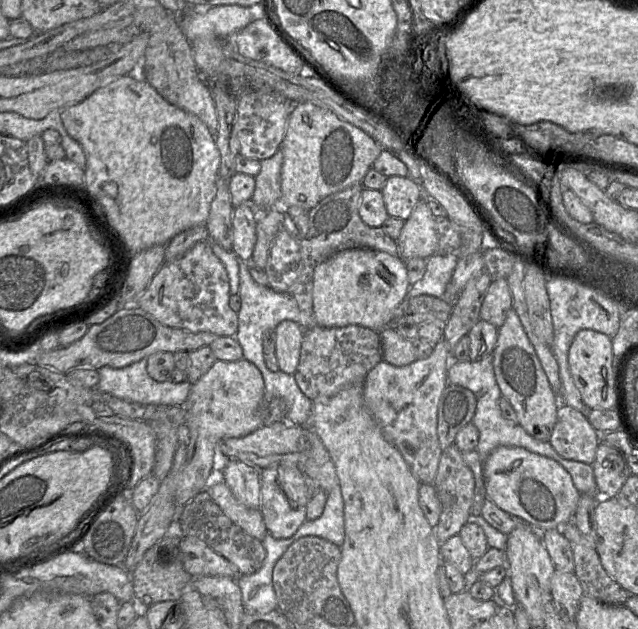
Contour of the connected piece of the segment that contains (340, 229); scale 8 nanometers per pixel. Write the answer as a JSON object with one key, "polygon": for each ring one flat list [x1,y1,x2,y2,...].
{"polygon":[[361,183,354,184,349,188,325,197,308,211,308,232,300,241,303,269,300,276,286,292,293,296,300,310,308,316,315,316,312,297,314,270,317,265,336,252,352,248,368,248,386,252,391,256,401,257,397,241,388,236,381,227,370,227,360,218,359,206,363,189]]}

